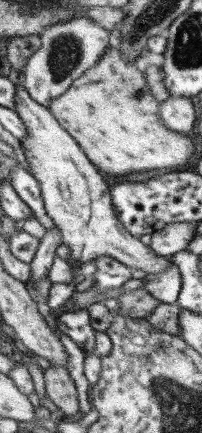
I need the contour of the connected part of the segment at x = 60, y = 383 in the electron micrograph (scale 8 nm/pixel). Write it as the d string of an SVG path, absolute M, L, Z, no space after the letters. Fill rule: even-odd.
M53 363L43 371L46 394L56 404L59 414L79 417L77 389L67 367Z

